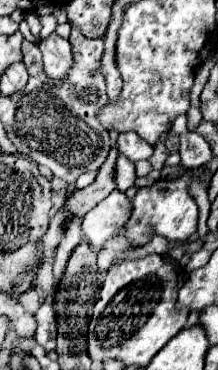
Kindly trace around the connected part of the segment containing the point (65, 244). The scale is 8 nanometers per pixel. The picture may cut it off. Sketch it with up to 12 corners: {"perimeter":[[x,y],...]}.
{"perimeter":[[80,220],[66,226],[66,236],[56,250],[54,286],[64,272],[68,256],[82,242]]}

